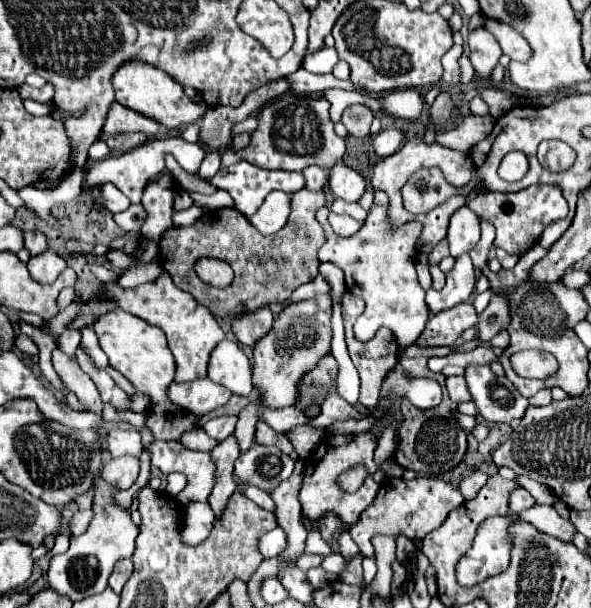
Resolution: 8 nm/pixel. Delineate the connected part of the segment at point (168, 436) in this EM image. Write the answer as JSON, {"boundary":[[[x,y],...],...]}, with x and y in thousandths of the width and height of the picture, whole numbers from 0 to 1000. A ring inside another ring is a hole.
{"boundary":[[[190,508],[176,518],[169,518],[159,531],[159,544],[166,551],[166,564],[173,571],[173,577],[183,584],[186,604],[193,604],[196,610],[203,610],[237,646],[250,650],[257,660],[257,673],[254,673],[254,689],[250,689],[250,702],[257,706],[264,722],[277,722],[277,725],[294,725],[301,722],[311,709],[332,702],[332,683],[328,686],[301,686],[305,699],[288,699],[288,692],[271,692],[271,686],[277,683],[298,683],[305,679],[305,669],[291,666],[288,656],[281,653],[281,637],[291,630],[294,623],[294,587],[281,567],[281,554],[267,538],[257,538],[250,531],[244,531],[237,521],[217,518],[213,512],[203,508]]]}

